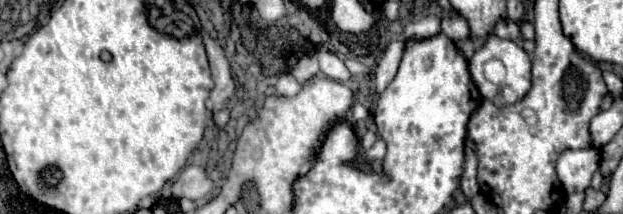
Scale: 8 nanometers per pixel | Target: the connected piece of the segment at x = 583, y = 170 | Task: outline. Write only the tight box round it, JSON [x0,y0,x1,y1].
[557,148,601,194]

